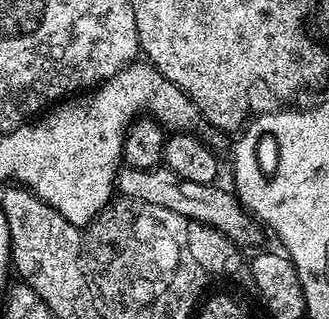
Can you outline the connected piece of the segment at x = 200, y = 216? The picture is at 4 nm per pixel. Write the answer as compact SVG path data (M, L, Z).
M163 164L154 170L121 165L116 174L115 189L119 197L142 200L146 204L159 204L161 208L170 208L170 212L178 212L178 216L188 219L189 222L212 226L237 244L243 244L256 230L257 223L253 215L245 210L231 189L223 190L220 184L207 186L194 184L194 180L182 180L178 172L168 169Z

